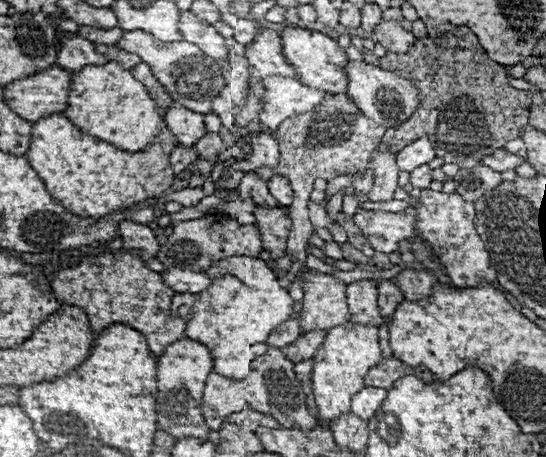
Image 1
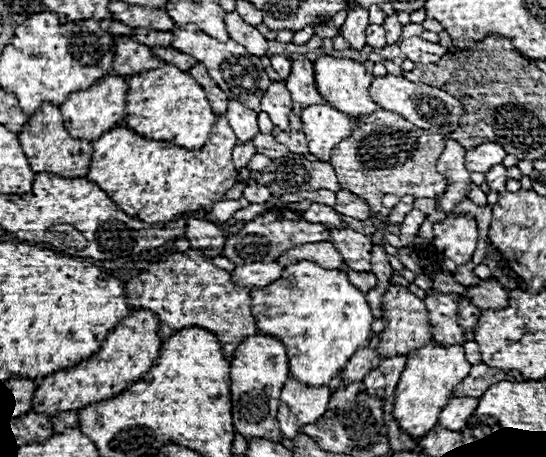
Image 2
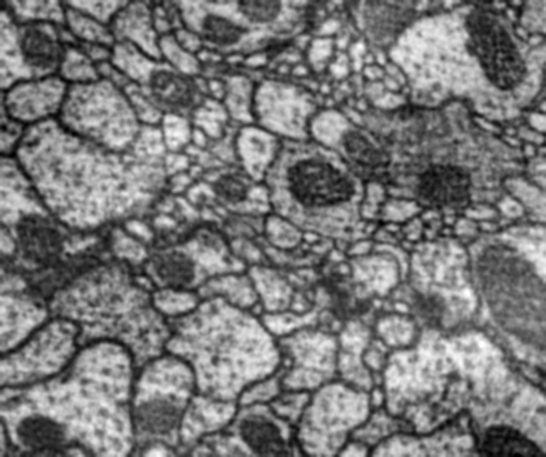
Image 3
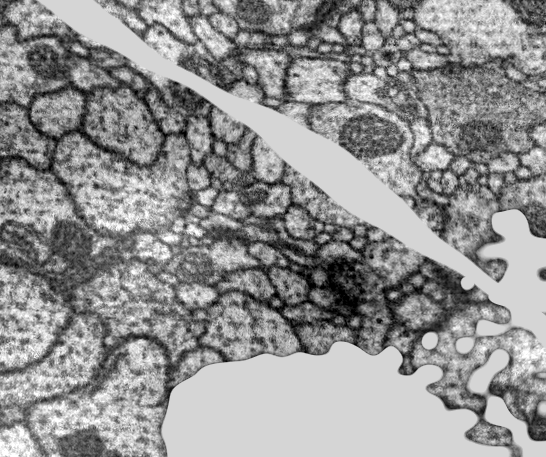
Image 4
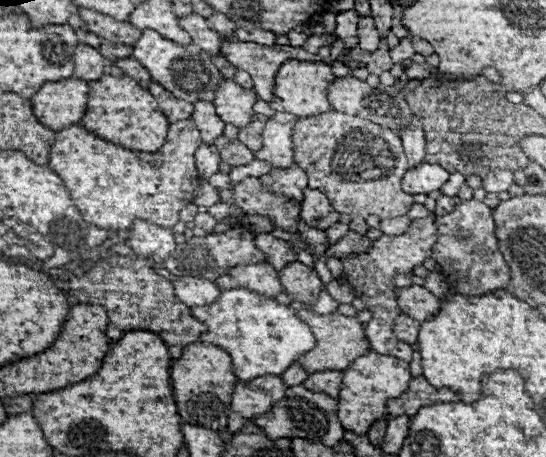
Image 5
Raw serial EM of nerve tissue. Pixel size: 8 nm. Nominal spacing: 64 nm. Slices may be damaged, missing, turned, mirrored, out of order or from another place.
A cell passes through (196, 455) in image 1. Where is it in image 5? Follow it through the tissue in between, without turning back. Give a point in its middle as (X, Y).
(205, 448)

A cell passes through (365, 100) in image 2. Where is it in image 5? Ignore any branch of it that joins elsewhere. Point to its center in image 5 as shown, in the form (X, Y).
(302, 90)

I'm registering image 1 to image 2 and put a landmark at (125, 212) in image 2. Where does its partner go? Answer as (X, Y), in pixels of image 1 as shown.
(53, 202)

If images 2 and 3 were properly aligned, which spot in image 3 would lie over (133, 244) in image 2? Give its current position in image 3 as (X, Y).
(62, 253)

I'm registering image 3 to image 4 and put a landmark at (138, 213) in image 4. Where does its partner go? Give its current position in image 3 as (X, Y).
(106, 204)

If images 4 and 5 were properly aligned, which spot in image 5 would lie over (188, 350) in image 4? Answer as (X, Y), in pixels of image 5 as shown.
(193, 345)

